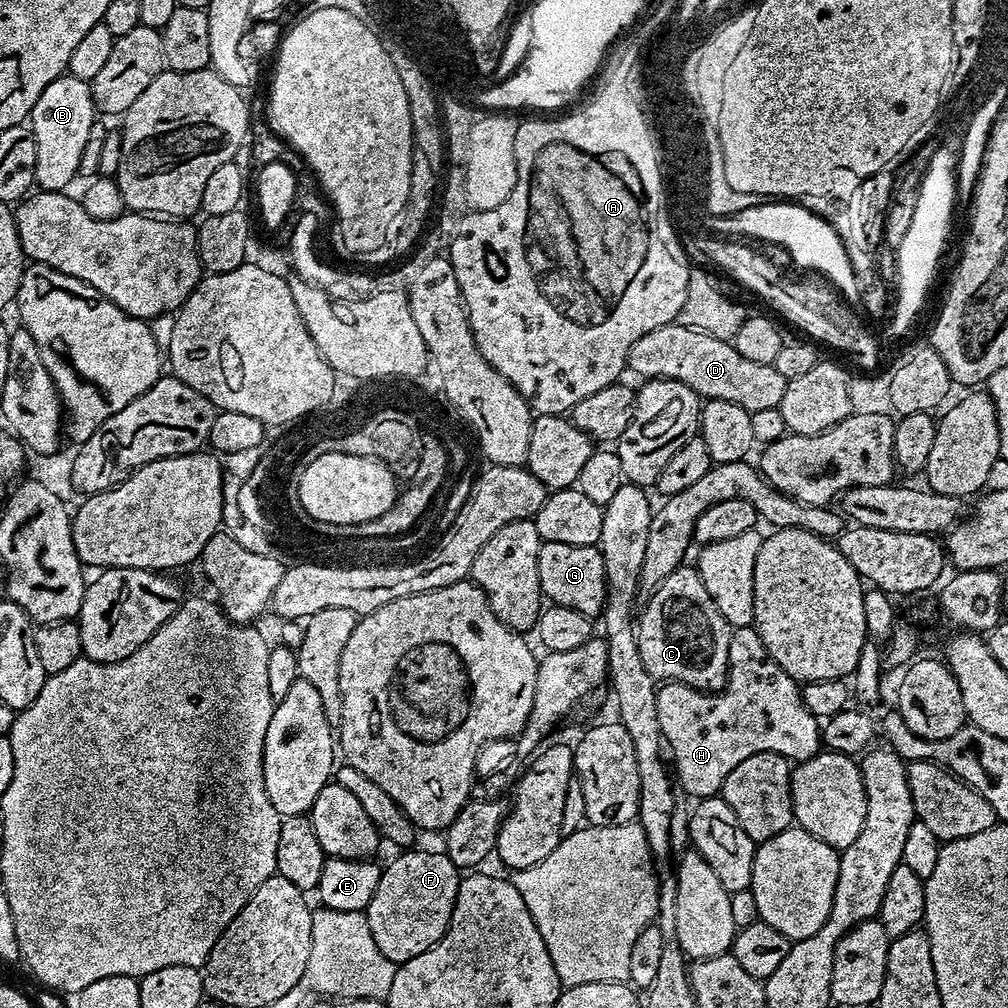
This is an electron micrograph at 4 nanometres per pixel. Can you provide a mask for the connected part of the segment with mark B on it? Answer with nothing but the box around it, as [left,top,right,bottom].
[30,74,97,192]

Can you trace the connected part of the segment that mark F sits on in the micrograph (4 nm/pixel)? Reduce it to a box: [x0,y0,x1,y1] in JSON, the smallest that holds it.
[366,850,462,966]

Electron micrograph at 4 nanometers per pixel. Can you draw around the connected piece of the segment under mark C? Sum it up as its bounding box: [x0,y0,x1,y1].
[635,566,732,692]

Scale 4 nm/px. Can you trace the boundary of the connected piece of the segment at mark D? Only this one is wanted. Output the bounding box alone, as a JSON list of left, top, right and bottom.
[627,322,789,413]

